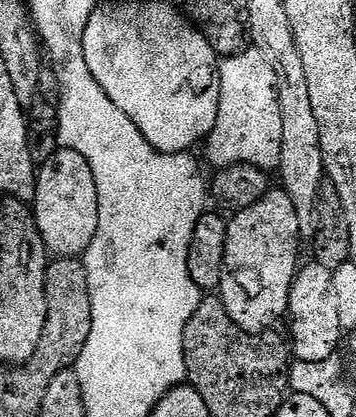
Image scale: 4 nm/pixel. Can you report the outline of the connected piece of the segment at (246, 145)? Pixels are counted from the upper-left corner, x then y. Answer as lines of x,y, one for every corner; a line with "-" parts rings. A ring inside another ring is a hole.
245,47
226,55
224,67
217,69
219,106
217,121
207,138
207,145
209,144
210,156
219,157
220,165
256,166
269,170
272,164
274,167
280,161
283,142
283,118
277,97
277,71
258,48

